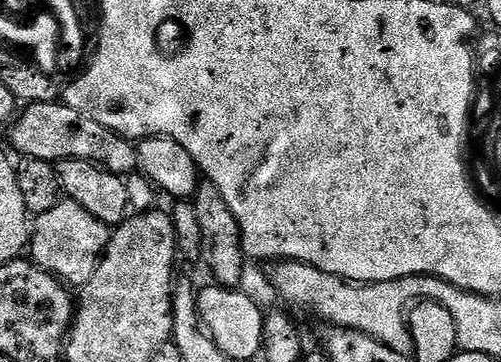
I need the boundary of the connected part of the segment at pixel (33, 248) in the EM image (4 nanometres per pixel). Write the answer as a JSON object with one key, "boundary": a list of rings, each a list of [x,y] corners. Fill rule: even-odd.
{"boundary":[[[62,200],[50,212],[35,215],[30,226],[30,258],[36,265],[72,288],[84,286],[94,276],[108,246],[110,227],[82,208],[82,204]]]}

